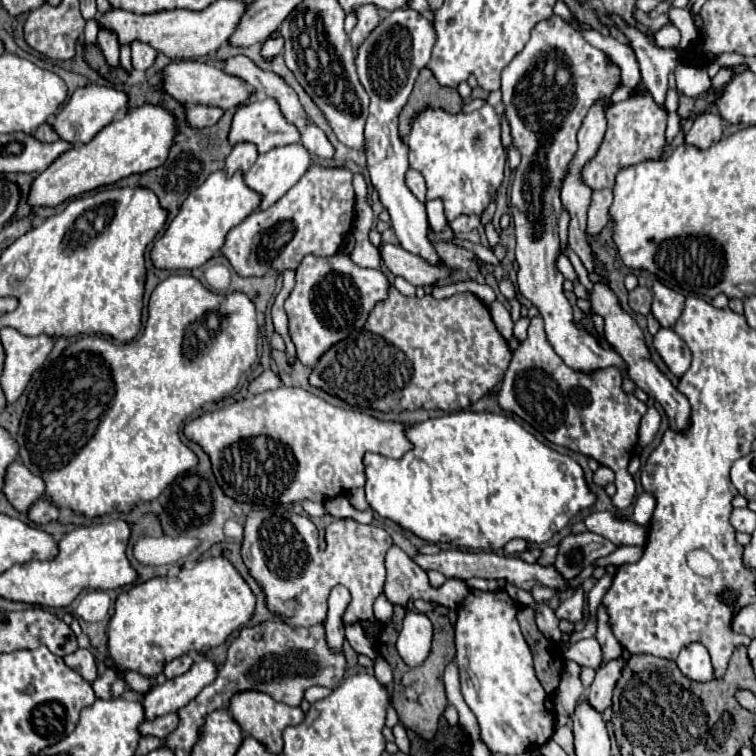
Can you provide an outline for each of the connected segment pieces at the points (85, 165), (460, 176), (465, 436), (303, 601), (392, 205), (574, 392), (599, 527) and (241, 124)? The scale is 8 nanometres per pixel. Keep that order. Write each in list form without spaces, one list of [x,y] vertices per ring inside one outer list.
[[[144,104],[128,110],[122,118],[110,122],[102,132],[98,132],[88,144],[76,144],[70,152],[64,152],[54,160],[46,172],[38,174],[28,196],[30,206],[58,206],[68,198],[114,184],[130,174],[142,174],[162,166],[174,144],[176,128],[176,116],[168,108]]]
[[[484,104],[480,110],[476,110],[472,114],[448,114],[444,110],[428,108],[426,112],[420,112],[416,116],[407,142],[409,166],[418,168],[418,172],[426,180],[426,188],[428,188],[426,200],[442,198],[444,200],[444,216],[448,222],[452,222],[460,214],[482,214],[486,210],[492,194],[502,184],[504,164],[506,164],[504,146],[500,140],[500,118],[490,104]]]
[[[456,412],[420,422],[408,432],[414,450],[406,452],[400,460],[365,453],[364,490],[372,510],[422,540],[434,544],[448,542],[458,548],[474,550],[500,550],[514,538],[522,538],[528,544],[544,544],[554,536],[554,530],[562,530],[570,518],[596,502],[596,494],[588,488],[584,470],[576,460],[538,442],[504,414]]]
[[[276,508],[276,510],[252,510],[244,524],[244,542],[242,542],[242,558],[248,566],[250,574],[258,580],[258,584],[264,588],[268,596],[268,608],[284,618],[284,622],[294,626],[314,626],[326,620],[326,604],[328,604],[328,592],[332,586],[342,584],[352,592],[352,600],[348,604],[348,610],[344,612],[344,624],[354,622],[374,622],[372,604],[380,596],[384,580],[386,580],[386,568],[384,568],[384,556],[386,548],[390,548],[392,538],[378,526],[366,526],[356,520],[334,520],[326,528],[326,550],[320,552],[318,548],[318,530],[312,524],[308,516],[294,514],[292,510]]]
[[[412,8],[394,10],[378,28],[366,38],[366,44],[356,52],[358,76],[364,90],[370,96],[370,116],[366,120],[366,158],[370,168],[370,180],[380,194],[382,204],[392,216],[394,232],[404,250],[414,252],[434,264],[438,254],[428,240],[428,218],[426,206],[406,188],[404,174],[408,170],[408,148],[398,136],[398,114],[404,108],[412,84],[422,68],[430,62],[430,52],[434,46],[434,28],[430,22]]]
[[[534,316],[528,326],[528,338],[514,352],[506,370],[498,404],[504,412],[514,412],[536,428],[548,442],[566,446],[612,468],[618,488],[612,502],[618,510],[624,510],[632,504],[636,492],[634,478],[628,474],[628,462],[638,444],[640,418],[648,406],[634,394],[626,394],[620,382],[622,372],[614,366],[596,372],[580,372],[566,366],[548,342],[542,318]]]
[[[596,512],[586,520],[586,528],[604,536],[616,546],[644,546],[648,540],[648,526],[640,526],[630,518],[622,518],[614,512]]]
[[[264,98],[252,104],[242,104],[234,114],[230,128],[230,142],[254,142],[258,152],[300,142],[298,128],[284,118],[274,98]]]

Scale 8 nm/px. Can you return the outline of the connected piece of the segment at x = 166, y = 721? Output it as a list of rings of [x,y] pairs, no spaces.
[[[170,712],[166,716],[160,716],[160,718],[154,718],[154,720],[144,720],[142,726],[140,726],[140,734],[142,736],[158,736],[158,738],[166,738],[170,732],[174,732],[178,726],[178,714],[176,712]]]

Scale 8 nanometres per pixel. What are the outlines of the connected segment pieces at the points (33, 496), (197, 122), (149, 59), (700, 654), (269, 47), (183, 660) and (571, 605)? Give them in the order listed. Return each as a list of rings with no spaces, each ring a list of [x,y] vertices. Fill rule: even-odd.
[[[14,462],[8,468],[4,494],[18,512],[26,512],[36,500],[44,496],[44,480],[32,474],[22,462]]]
[[[186,106],[186,118],[194,128],[214,126],[222,118],[224,110],[216,106]]]
[[[140,40],[132,42],[132,66],[136,70],[148,70],[156,60],[156,50]]]
[[[688,644],[680,650],[676,658],[678,668],[682,674],[696,682],[710,682],[714,680],[714,668],[710,662],[710,654],[702,644]]]
[[[272,34],[270,38],[266,38],[264,48],[262,48],[264,58],[272,58],[276,54],[282,54],[282,36],[280,34]]]
[[[180,656],[180,658],[176,658],[176,660],[172,660],[172,662],[168,662],[166,664],[166,668],[164,668],[164,674],[166,674],[166,678],[176,678],[176,676],[180,676],[180,674],[184,674],[184,672],[188,672],[190,670],[190,666],[192,666],[192,656]]]
[[[575,588],[574,596],[564,600],[556,608],[556,618],[558,620],[568,620],[568,622],[578,622],[584,616],[584,592],[582,588]]]

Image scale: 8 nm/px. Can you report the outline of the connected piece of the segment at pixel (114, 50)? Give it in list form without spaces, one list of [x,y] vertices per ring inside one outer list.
[[[100,28],[98,30],[98,46],[102,48],[106,60],[110,66],[118,66],[118,48],[120,48],[120,42],[118,42],[118,36],[116,32],[112,30],[106,30],[106,28]]]

